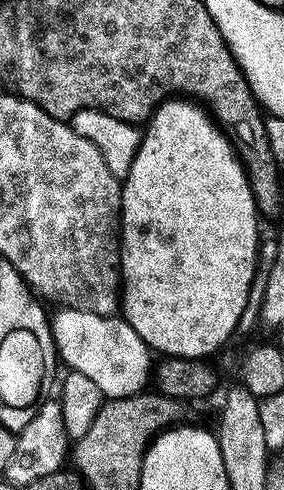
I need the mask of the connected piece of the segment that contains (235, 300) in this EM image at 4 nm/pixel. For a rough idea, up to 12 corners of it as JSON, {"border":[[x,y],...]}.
{"border":[[206,107],[151,117],[123,189],[121,312],[160,357],[238,333],[247,169]]}

